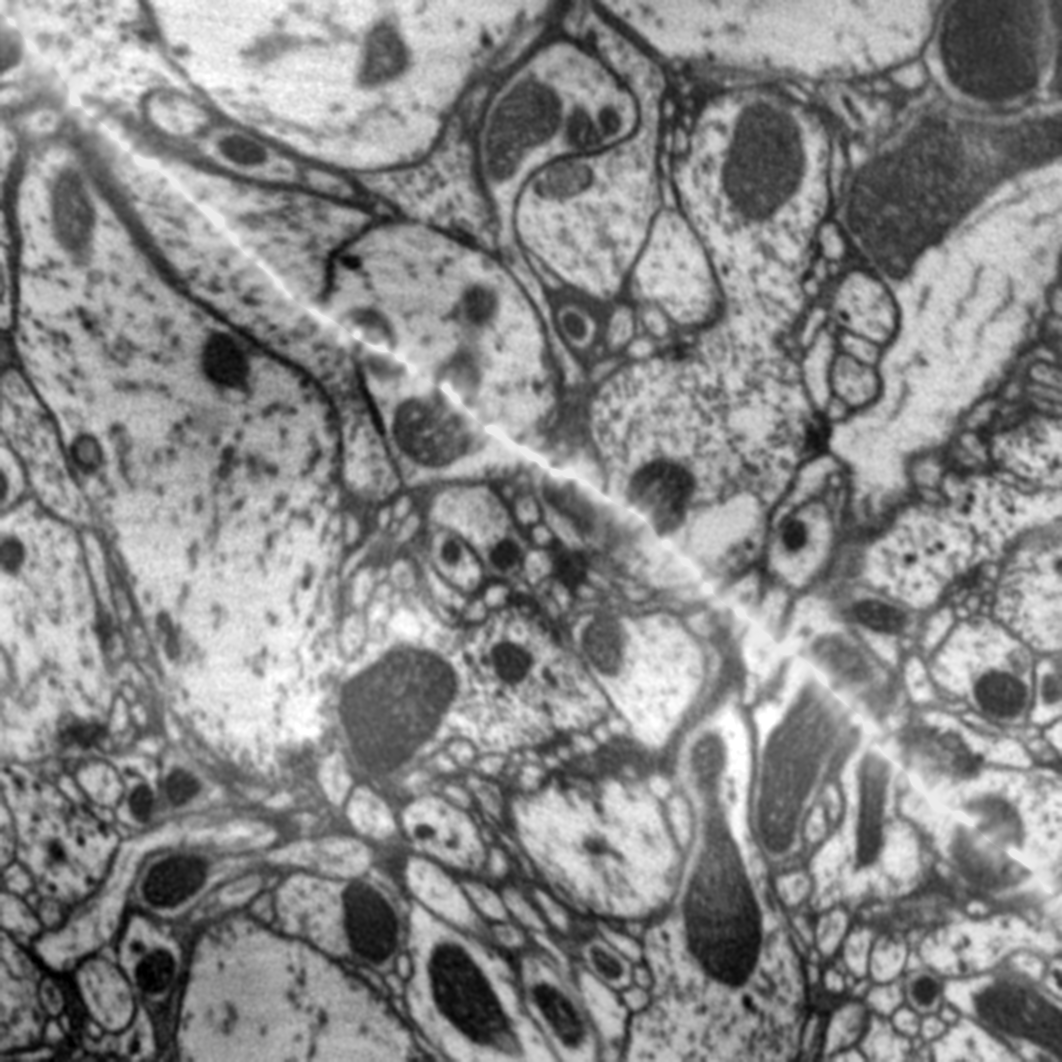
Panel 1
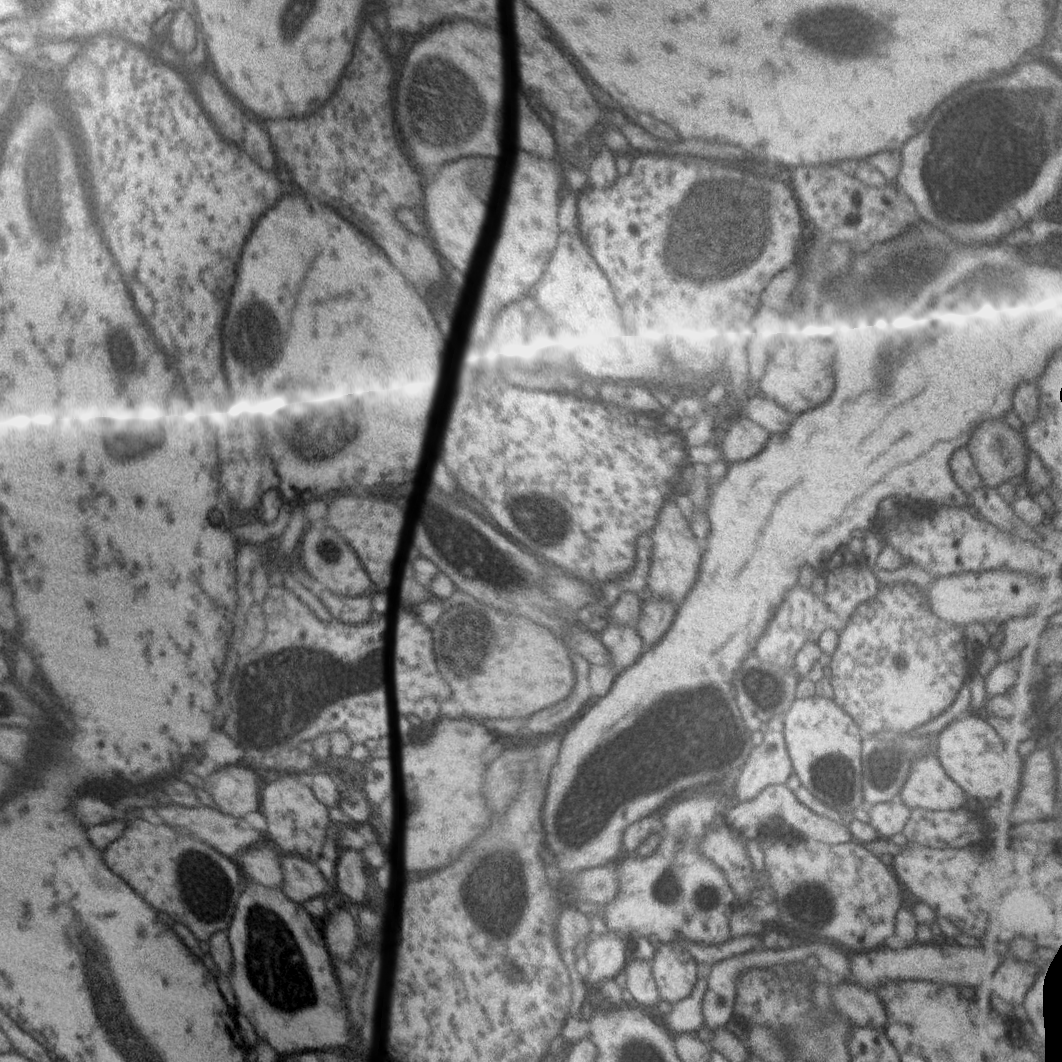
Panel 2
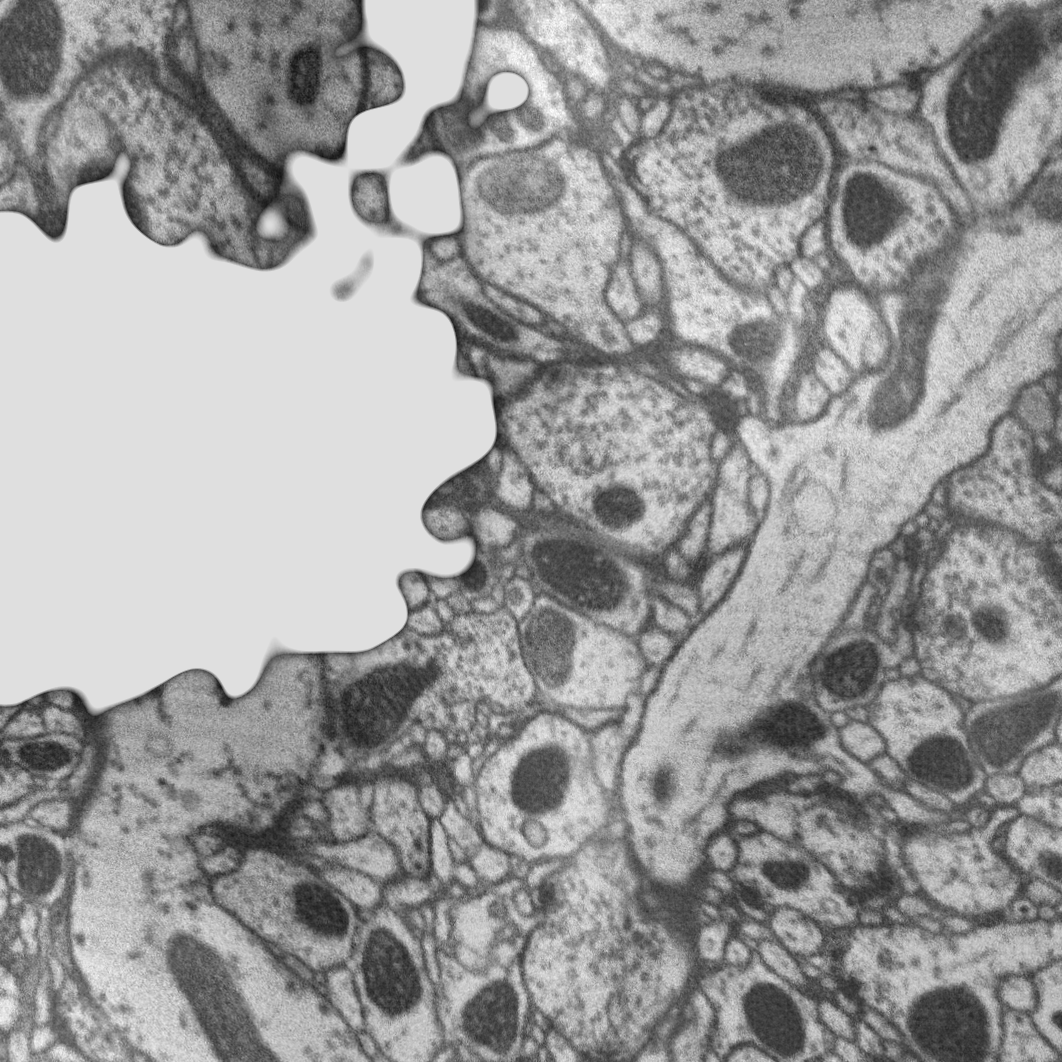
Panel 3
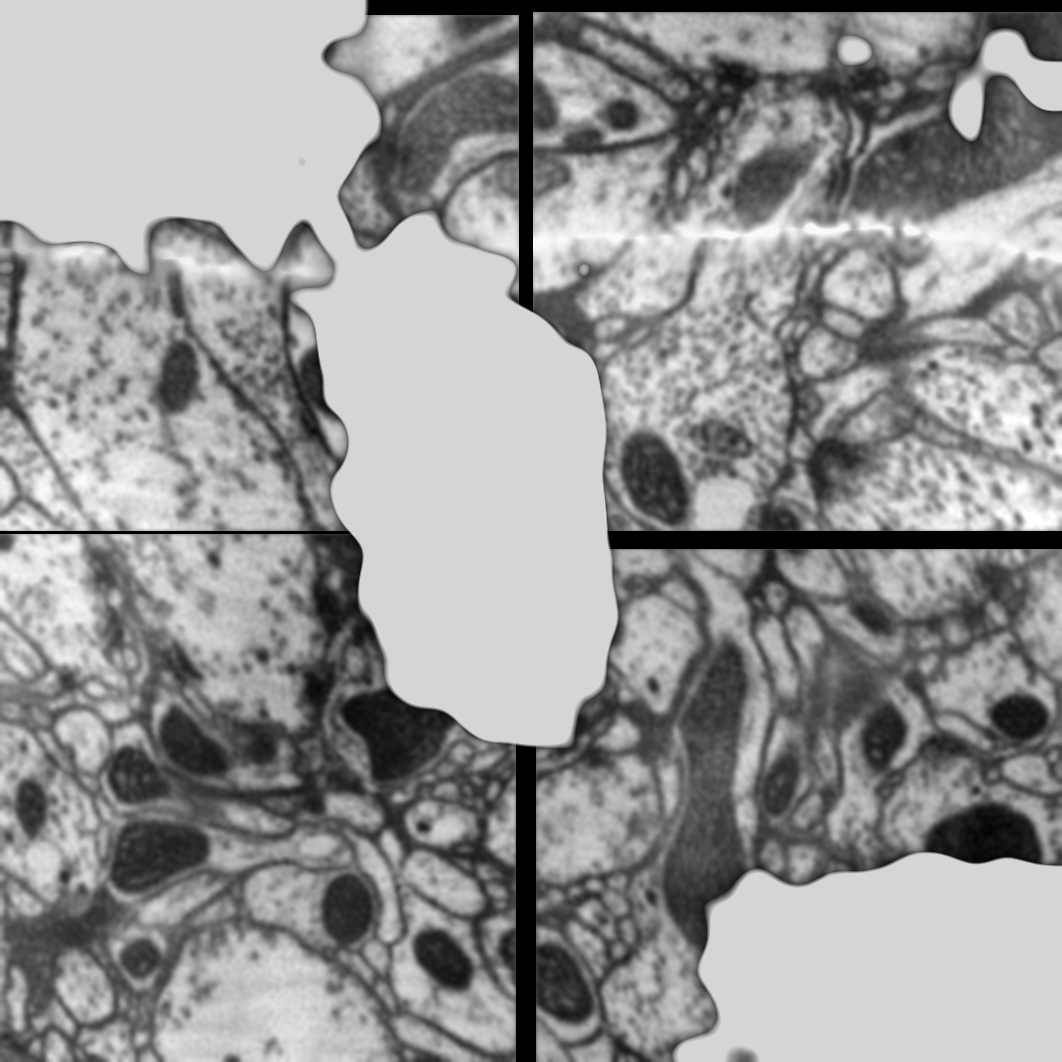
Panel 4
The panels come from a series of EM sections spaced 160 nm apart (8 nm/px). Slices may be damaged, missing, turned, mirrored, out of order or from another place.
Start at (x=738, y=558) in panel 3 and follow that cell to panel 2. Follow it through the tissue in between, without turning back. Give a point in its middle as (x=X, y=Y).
(x=658, y=613)

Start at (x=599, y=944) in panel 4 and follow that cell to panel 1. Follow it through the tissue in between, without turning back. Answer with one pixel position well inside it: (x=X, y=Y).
(x=608, y=1013)

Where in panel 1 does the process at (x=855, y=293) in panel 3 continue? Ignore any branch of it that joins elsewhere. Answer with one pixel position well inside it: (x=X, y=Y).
(x=863, y=304)

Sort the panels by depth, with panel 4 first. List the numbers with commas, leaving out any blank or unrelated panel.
4, 1, 2, 3

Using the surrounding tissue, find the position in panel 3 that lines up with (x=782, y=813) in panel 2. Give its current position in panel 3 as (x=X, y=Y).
(x=882, y=790)

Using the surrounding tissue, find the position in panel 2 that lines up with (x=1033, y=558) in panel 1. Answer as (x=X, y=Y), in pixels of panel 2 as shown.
(x=877, y=643)

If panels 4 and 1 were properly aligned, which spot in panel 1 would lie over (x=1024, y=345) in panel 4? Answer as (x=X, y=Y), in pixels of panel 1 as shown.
(x=1047, y=389)

